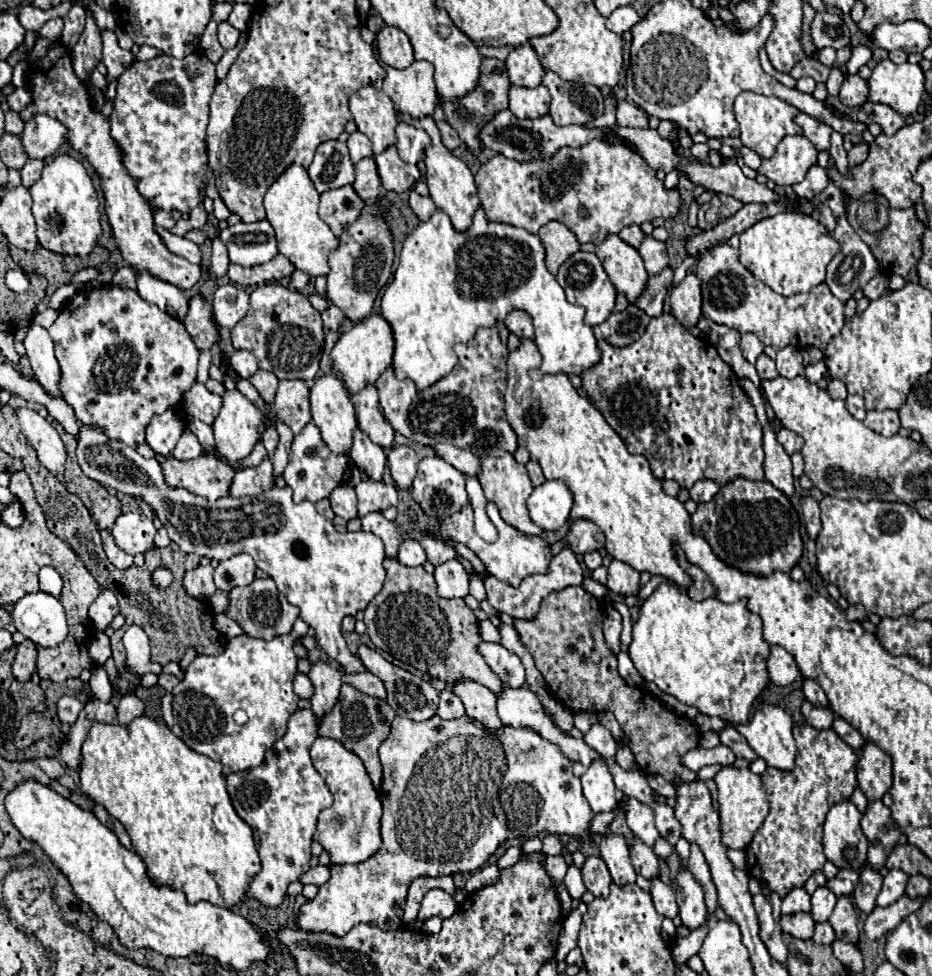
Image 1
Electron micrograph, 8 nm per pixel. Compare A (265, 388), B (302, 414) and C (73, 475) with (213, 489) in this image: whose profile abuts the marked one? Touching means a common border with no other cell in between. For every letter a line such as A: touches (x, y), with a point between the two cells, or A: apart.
A: apart
B: apart
C: apart

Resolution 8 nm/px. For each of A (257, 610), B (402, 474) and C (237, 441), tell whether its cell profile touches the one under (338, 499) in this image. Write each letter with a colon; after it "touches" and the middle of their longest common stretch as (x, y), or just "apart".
A: apart
B: apart
C: apart

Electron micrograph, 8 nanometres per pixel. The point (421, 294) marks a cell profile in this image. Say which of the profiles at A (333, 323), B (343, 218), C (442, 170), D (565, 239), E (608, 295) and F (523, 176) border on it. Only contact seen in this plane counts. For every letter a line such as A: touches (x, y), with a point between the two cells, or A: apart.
A: apart
B: apart
C: touches (452, 223)
D: touches (544, 255)
E: touches (573, 303)
F: touches (505, 222)

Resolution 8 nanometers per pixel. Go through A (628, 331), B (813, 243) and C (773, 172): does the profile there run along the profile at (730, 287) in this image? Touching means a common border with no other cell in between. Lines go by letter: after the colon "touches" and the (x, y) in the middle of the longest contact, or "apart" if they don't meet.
A: apart
B: touches (767, 284)
C: apart

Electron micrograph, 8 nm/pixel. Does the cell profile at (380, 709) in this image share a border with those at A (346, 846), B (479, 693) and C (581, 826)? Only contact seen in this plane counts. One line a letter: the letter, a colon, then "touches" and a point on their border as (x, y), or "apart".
A: touches (356, 754)
B: apart
C: touches (378, 753)

